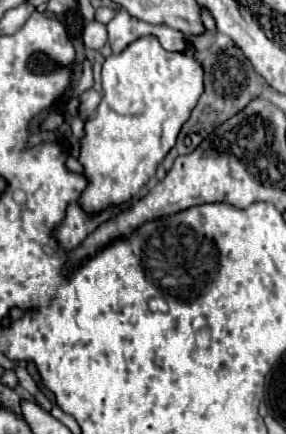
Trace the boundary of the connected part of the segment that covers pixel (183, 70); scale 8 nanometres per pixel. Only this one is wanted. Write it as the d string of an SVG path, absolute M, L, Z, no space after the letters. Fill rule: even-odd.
M148 34L128 44L120 54L112 54L104 60L102 88L104 96L96 116L86 120L86 136L82 138L78 158L84 166L84 176L88 176L88 188L84 190L84 196L80 196L80 204L82 208L88 208L88 212L96 212L96 208L106 208L108 204L120 204L120 200L130 200L146 188L158 162L162 162L162 158L176 144L180 128L190 118L198 98L204 92L204 68L192 46L184 52L168 52L156 36Z

